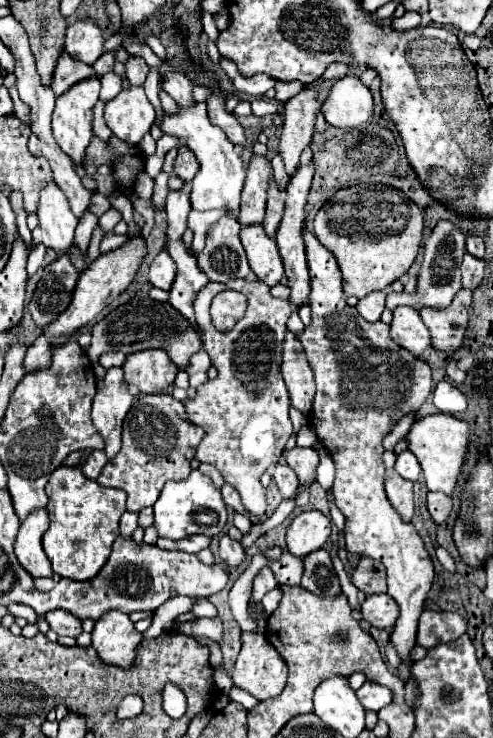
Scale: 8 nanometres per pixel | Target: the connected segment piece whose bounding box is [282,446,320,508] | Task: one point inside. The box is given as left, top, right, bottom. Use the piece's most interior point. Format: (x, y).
(304, 461)

